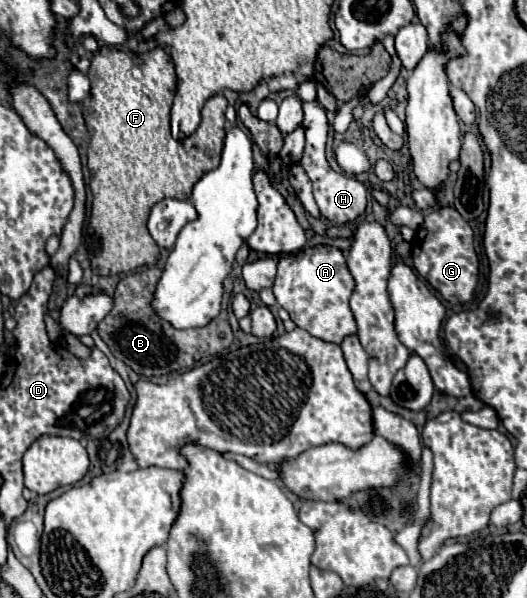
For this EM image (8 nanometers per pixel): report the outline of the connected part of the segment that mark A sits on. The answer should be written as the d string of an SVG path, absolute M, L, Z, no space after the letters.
M312 246L312 248L304 248L300 252L296 252L296 254L290 254L286 258L280 258L276 282L272 286L272 292L278 300L278 304L284 310L288 310L292 322L298 328L306 330L314 338L320 338L324 342L334 342L334 344L340 344L346 336L356 334L356 320L348 306L352 290L354 290L354 278L346 266L346 258L344 258L342 250L336 246Z

